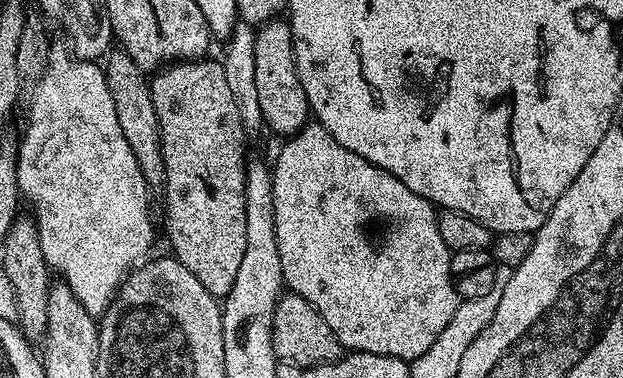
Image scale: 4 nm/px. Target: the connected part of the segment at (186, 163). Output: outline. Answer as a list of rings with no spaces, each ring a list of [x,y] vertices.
[[[219,60],[208,61],[178,61],[169,63],[159,70],[151,78],[152,98],[154,99],[154,111],[158,111],[158,127],[160,128],[160,146],[162,147],[162,159],[164,160],[164,229],[168,232],[168,241],[172,244],[171,256],[176,258],[206,291],[210,291],[213,297],[223,299],[234,287],[234,279],[238,275],[238,266],[242,263],[242,254],[246,251],[246,156],[244,157],[244,140],[246,134],[242,127],[242,119],[238,115],[238,103],[234,103],[234,95],[230,95],[230,83],[226,83],[226,71]]]

